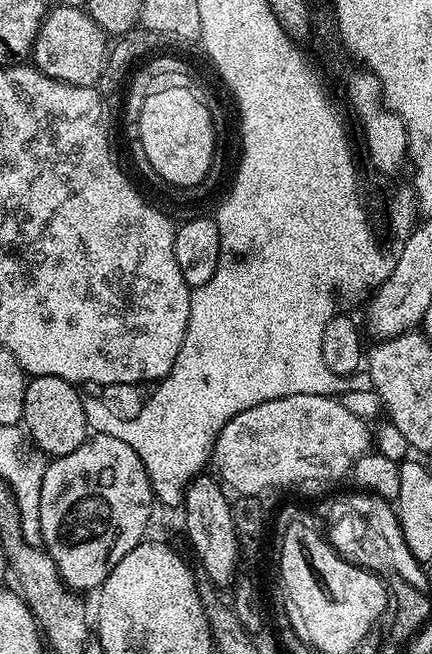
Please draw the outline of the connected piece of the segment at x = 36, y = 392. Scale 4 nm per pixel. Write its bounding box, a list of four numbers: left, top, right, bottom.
[22,376,90,458]

